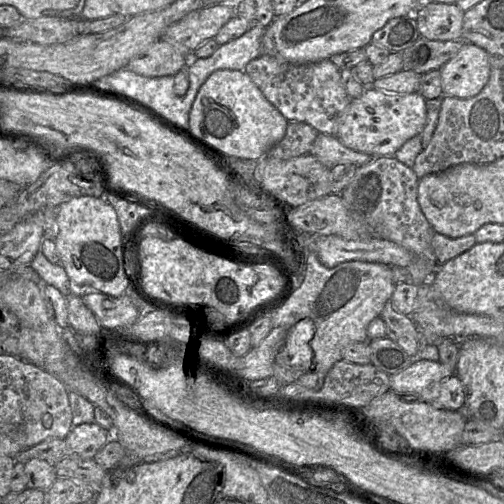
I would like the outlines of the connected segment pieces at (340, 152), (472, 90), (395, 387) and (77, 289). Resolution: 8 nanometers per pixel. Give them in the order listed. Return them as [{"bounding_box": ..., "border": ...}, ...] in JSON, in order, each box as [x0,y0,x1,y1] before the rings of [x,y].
[{"bounding_box":[310,133,376,169],"border":[[[319,133],[316,137],[310,154],[314,155],[326,167],[331,169],[338,164],[351,163],[362,166],[376,157],[352,150],[334,135]]]},{"bounding_box":[439,42,489,99],"border":[[[465,42],[439,70],[443,96],[468,99],[477,95],[489,80],[489,55],[484,49]]]},{"bounding_box":[390,358,465,411],"border":[[[415,358],[404,370],[390,376],[390,388],[400,396],[413,396],[430,403],[434,408],[456,411],[465,405],[465,393],[461,380],[451,368],[439,360]]]},{"bounding_box":[30,251,96,297],"border":[[[40,251],[37,252],[30,266],[40,275],[41,284],[46,283],[56,287],[64,296],[69,294],[82,297],[87,293],[96,291],[88,285],[79,285],[71,281],[61,264],[52,264]]]}]

